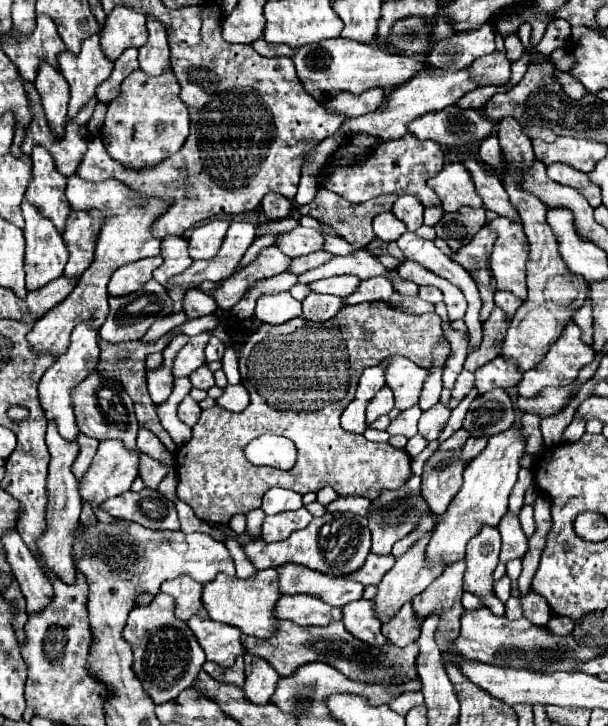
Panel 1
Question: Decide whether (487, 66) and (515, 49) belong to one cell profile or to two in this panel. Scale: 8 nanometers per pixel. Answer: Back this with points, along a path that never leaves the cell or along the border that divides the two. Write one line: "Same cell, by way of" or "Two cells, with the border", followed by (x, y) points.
Two cells, with the border (503, 36), (506, 57), (508, 58), (508, 61), (511, 64)

